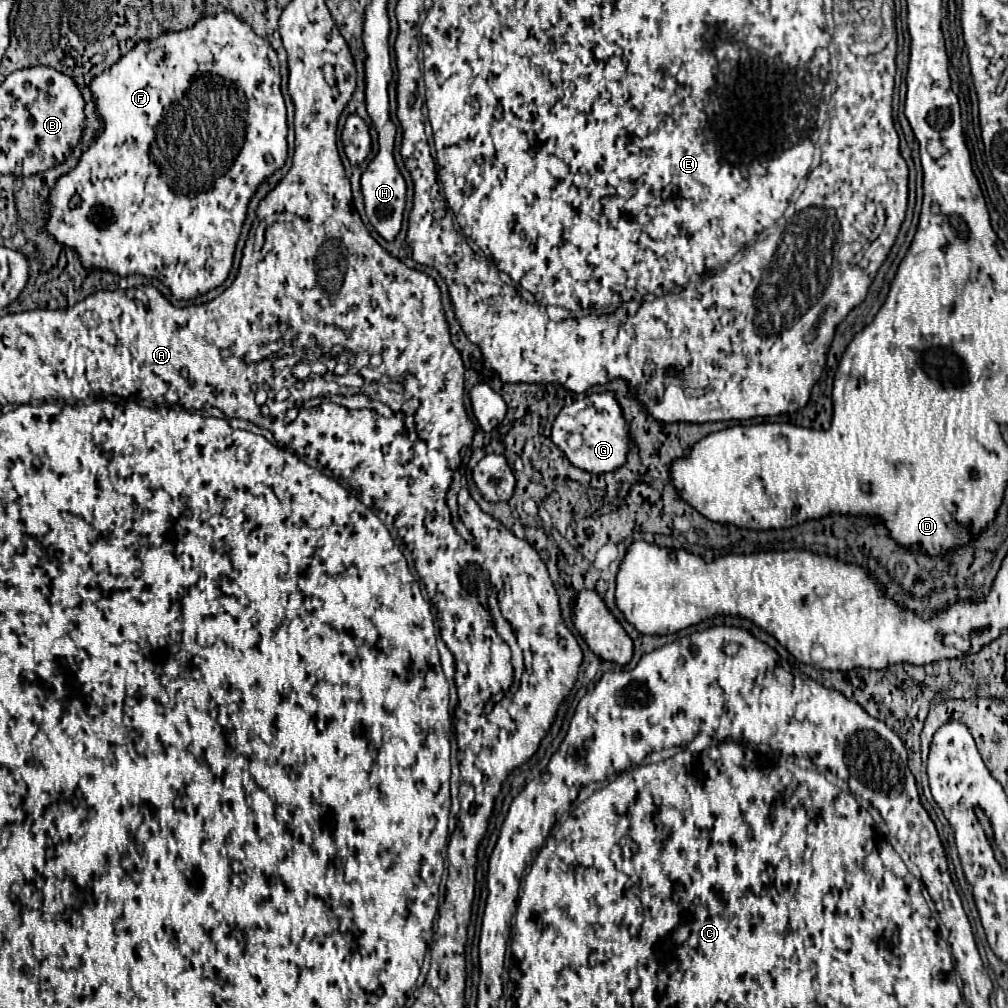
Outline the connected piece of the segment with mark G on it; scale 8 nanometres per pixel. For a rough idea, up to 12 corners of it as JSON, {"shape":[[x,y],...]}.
{"shape":[[612,391],[566,405],[552,441],[572,465],[616,471],[632,445]]}

